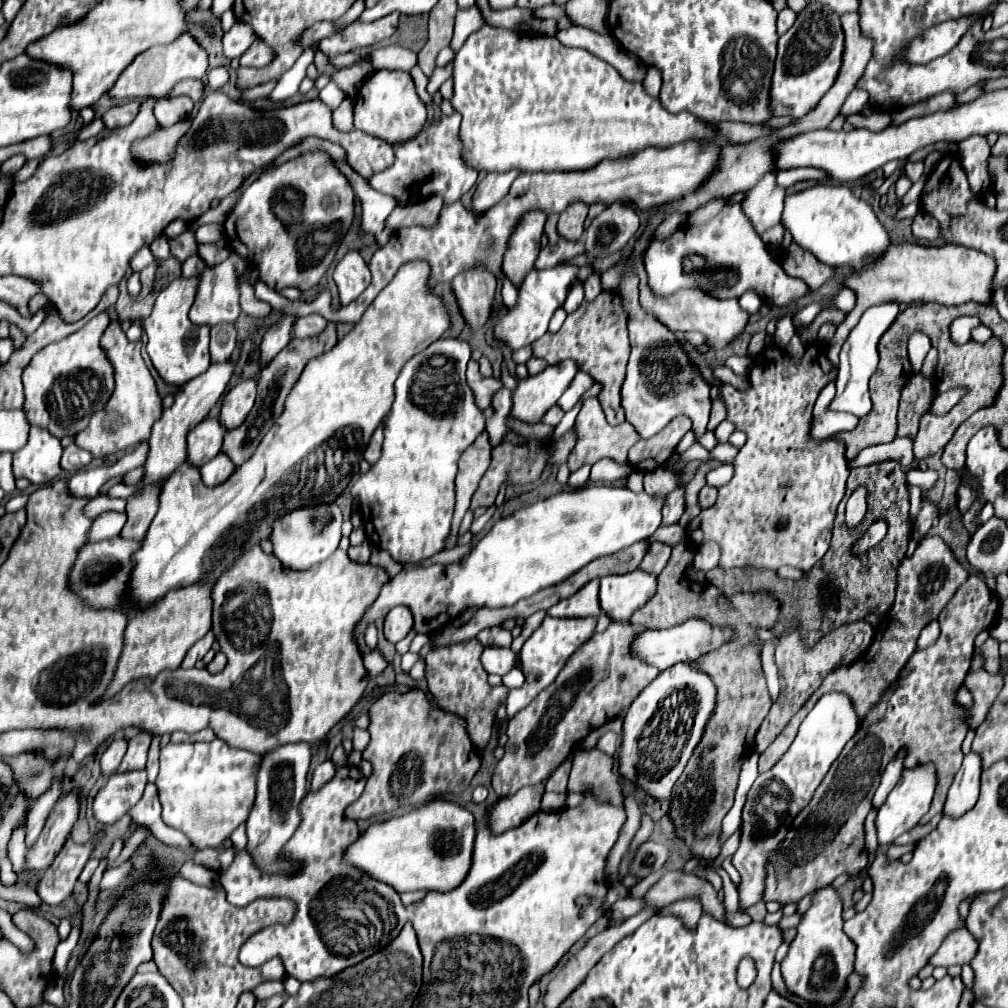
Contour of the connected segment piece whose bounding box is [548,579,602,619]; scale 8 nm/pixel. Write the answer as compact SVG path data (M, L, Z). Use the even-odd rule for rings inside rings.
M598 579L590 581L572 597L550 607L548 615L556 619L574 619L574 617L590 617L590 615L598 617L602 613L598 603L598 583L600 583Z

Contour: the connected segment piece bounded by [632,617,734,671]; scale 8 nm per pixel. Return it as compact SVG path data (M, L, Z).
M692 617L676 627L668 627L668 629L646 629L644 633L640 633L634 643L632 643L632 651L634 655L638 655L642 661L656 665L660 671L676 665L676 663L684 663L684 661L696 661L716 649L720 649L722 645L730 643L734 639L734 631L730 627L712 627L706 619L698 619Z

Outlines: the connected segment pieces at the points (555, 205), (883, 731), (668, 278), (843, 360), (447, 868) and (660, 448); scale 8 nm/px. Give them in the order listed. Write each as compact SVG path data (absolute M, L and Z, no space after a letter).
M694 141L680 143L678 147L670 147L666 151L658 149L646 149L630 159L616 159L614 163L602 163L594 167L594 171L582 171L582 173L570 173L570 171L556 171L556 173L520 173L518 179L512 183L510 193L506 199L496 203L490 211L484 213L484 217L474 219L474 215L462 207L462 203L452 203L450 207L444 207L440 211L438 225L432 229L424 227L406 227L402 229L402 235L392 235L390 241L380 247L372 261L370 261L370 271L372 271L372 283L368 289L352 301L348 307L342 307L338 311L330 311L330 301L328 293L320 293L316 301L312 303L300 301L288 301L280 293L271 290L260 279L253 285L254 293L258 299L271 304L273 310L285 313L285 315L310 315L310 313L320 313L326 321L332 323L350 323L356 325L368 305L376 299L376 295L390 283L390 279L396 275L396 271L414 259L424 259L428 261L432 269L432 279L430 283L436 285L438 281L452 281L458 273L476 267L478 263L484 263L490 267L490 271L498 277L504 279L502 269L502 255L506 251L508 235L510 229L516 227L518 219L532 209L542 209L548 215L550 213L560 213L564 211L570 203L582 201L586 205L604 201L606 205L622 199L622 201L636 201L636 205L644 211L654 205L662 205L670 199L680 199L682 195L692 195L698 189L698 183L710 175L710 167L718 163L718 153L720 149L710 145L704 147Z
M970 575L938 617L938 641L928 649L918 649L908 659L898 679L866 713L846 751L842 751L842 755L832 763L812 801L792 821L784 841L770 855L766 863L764 903L798 903L804 895L828 887L838 875L858 875L868 865L868 851L864 847L864 819L870 811L870 799L878 787L882 771L904 745L912 745L912 767L924 757L934 761L938 767L936 795L930 811L919 824L926 824L942 811L950 783L962 765L960 745L968 731L962 719L964 707L954 703L954 695L970 669L976 635L990 627L996 617L998 597L990 593L982 577Z
M736 203L732 207L724 207L708 223L686 225L686 227L682 225L666 241L654 239L650 249L646 251L644 267L646 267L646 273L648 273L648 285L656 295L670 295L670 293L680 291L680 289L698 287L698 289L702 289L702 291L718 297L718 299L732 299L732 297L740 297L746 289L756 289L758 295L764 297L770 305L786 305L786 303L796 301L798 297L802 297L810 291L806 287L806 283L802 283L800 279L792 279L784 273L780 259L772 259L770 249L762 243L760 235L756 233L752 223L748 221L748 217L742 213L740 203Z
M880 303L872 305L864 311L858 325L850 331L846 343L840 351L840 365L838 365L838 379L836 379L836 397L830 403L832 411L846 411L856 417L864 417L872 409L870 393L868 393L868 379L876 371L878 365L878 339L884 331L894 323L898 315L898 303Z
M432 801L412 809L404 817L374 823L346 851L346 861L354 863L370 877L388 883L398 893L438 891L448 893L462 883L472 865L476 823L470 811L456 803Z
M674 417L658 435L638 441L628 455L628 461L638 471L654 471L662 467L674 453L676 445L690 429L686 417Z

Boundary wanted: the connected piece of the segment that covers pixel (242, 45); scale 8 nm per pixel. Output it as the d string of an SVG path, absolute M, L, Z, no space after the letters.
M237 21L228 31L228 41L224 41L224 55L230 59L240 59L248 47L258 39L254 35L254 29L248 27L243 21Z

